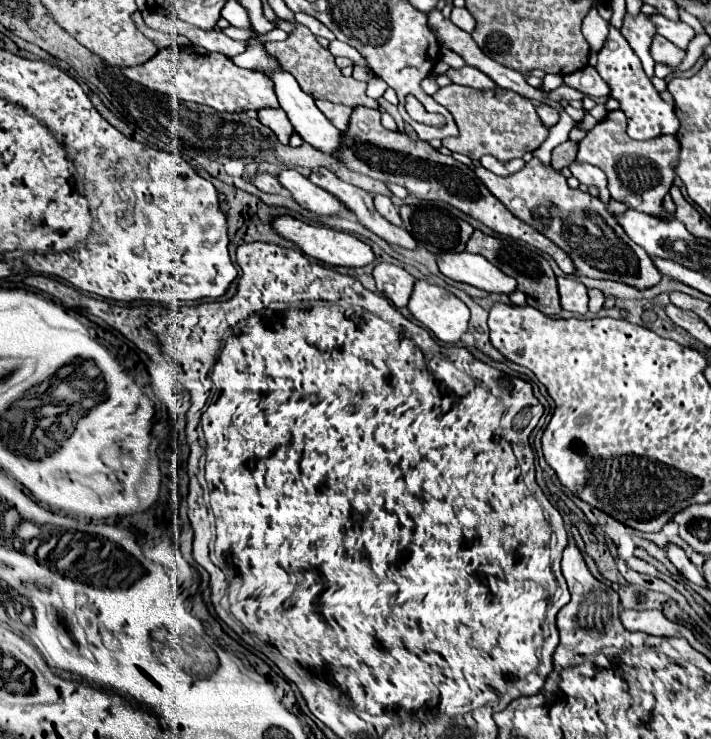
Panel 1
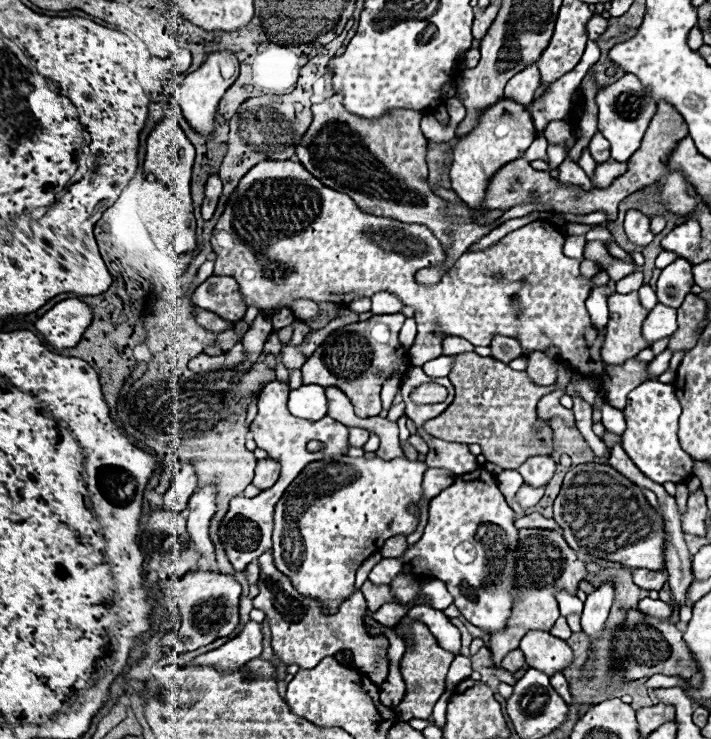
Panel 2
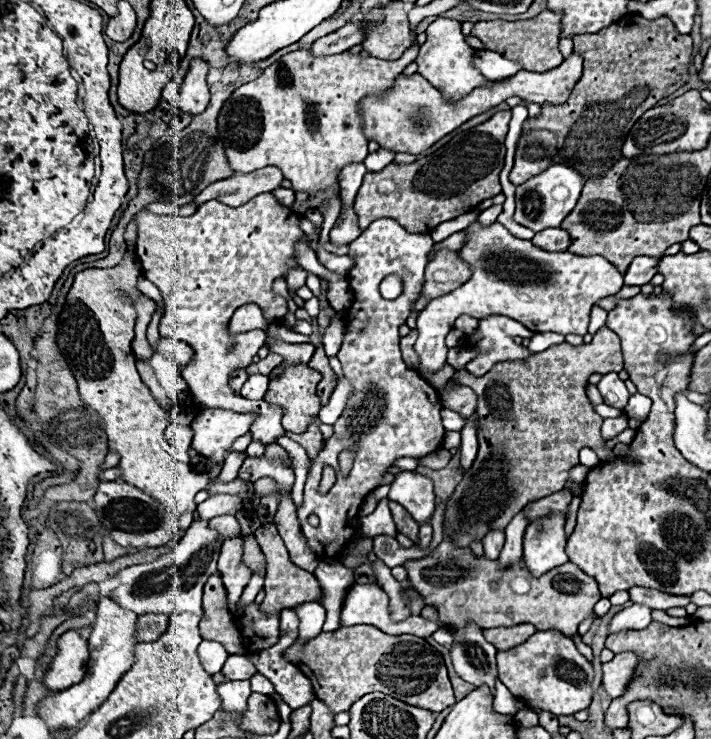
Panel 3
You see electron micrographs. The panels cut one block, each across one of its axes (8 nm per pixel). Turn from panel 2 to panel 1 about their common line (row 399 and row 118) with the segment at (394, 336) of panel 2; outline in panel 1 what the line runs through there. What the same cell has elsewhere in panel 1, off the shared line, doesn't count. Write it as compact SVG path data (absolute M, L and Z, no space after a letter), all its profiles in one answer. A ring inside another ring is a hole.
M364 106L354 108L354 112L350 116L348 130L344 130L344 134L342 134L340 162L346 164L350 170L370 176L370 178L376 178L384 184L400 184L408 190L408 194L412 194L420 200L442 200L442 202L462 210L464 214L476 218L478 222L482 222L490 230L510 236L510 238L516 238L516 240L522 240L522 242L550 254L564 274L576 272L568 254L562 252L554 242L550 242L538 230L520 222L516 216L508 214L508 210L504 210L504 206L500 206L500 202L496 202L494 194L490 190L486 190L480 180L476 180L474 170L470 166L458 162L452 156L440 154L434 146L430 146L430 142L420 140L420 138L412 138L406 130L402 130L402 132L400 130L386 130L380 124L378 110L364 108Z

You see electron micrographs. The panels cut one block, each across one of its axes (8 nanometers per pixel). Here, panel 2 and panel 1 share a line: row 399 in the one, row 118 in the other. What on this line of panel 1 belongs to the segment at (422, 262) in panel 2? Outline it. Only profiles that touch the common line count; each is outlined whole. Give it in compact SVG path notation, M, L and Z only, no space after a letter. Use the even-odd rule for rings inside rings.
M614 110L580 140L576 162L588 162L604 170L608 176L608 190L614 200L624 202L628 208L638 212L664 216L662 198L668 194L676 176L676 170L672 170L672 166L676 166L676 154L680 154L676 136L662 134L662 138L642 142L632 140L626 134L624 112Z

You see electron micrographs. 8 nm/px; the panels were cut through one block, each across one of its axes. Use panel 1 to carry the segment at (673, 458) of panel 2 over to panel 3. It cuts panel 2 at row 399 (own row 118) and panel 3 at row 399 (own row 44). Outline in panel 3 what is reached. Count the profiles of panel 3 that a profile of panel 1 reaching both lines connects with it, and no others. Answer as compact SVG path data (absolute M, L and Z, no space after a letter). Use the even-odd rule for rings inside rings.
M610 372L606 376L602 376L602 380L598 382L598 390L604 398L604 402L608 406L614 406L618 410L624 410L624 406L628 404L628 398L632 396L626 386L624 386L624 380L618 378L616 372Z

